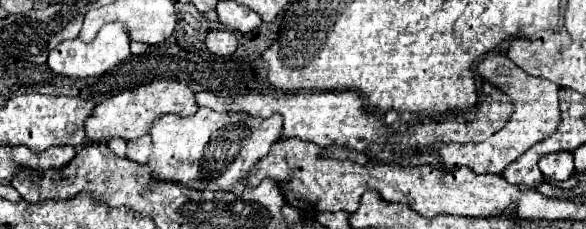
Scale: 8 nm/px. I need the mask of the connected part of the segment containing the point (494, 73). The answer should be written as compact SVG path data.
M490 55L482 59L476 67L476 73L492 83L494 87L500 87L512 101L514 101L514 113L508 119L508 123L488 137L484 143L438 143L436 147L428 147L428 153L436 153L440 157L438 169L442 171L454 171L456 167L470 167L474 173L496 173L500 175L506 165L516 161L522 153L526 153L532 145L548 139L550 135L556 133L560 125L560 109L558 109L558 85L532 77L526 71L522 71L516 63L512 63L506 55Z

